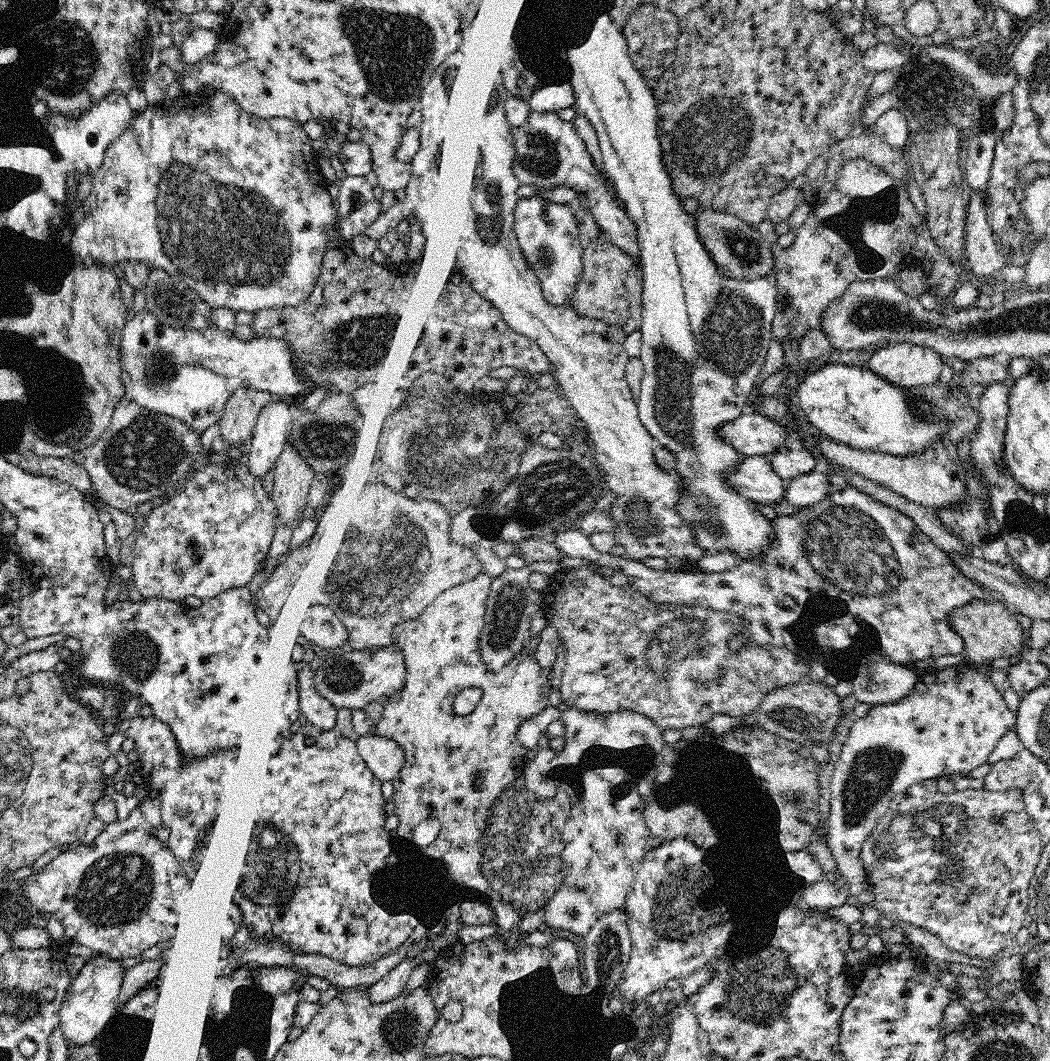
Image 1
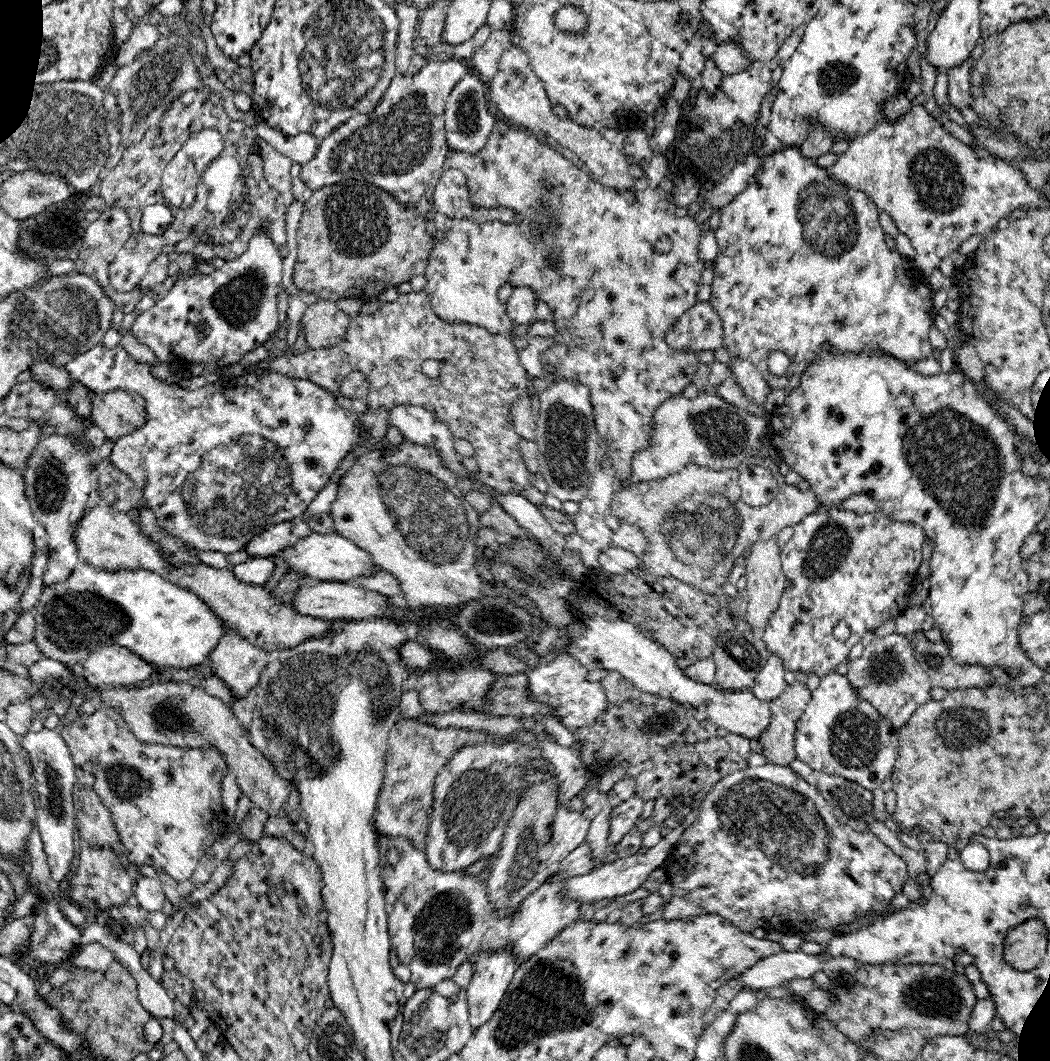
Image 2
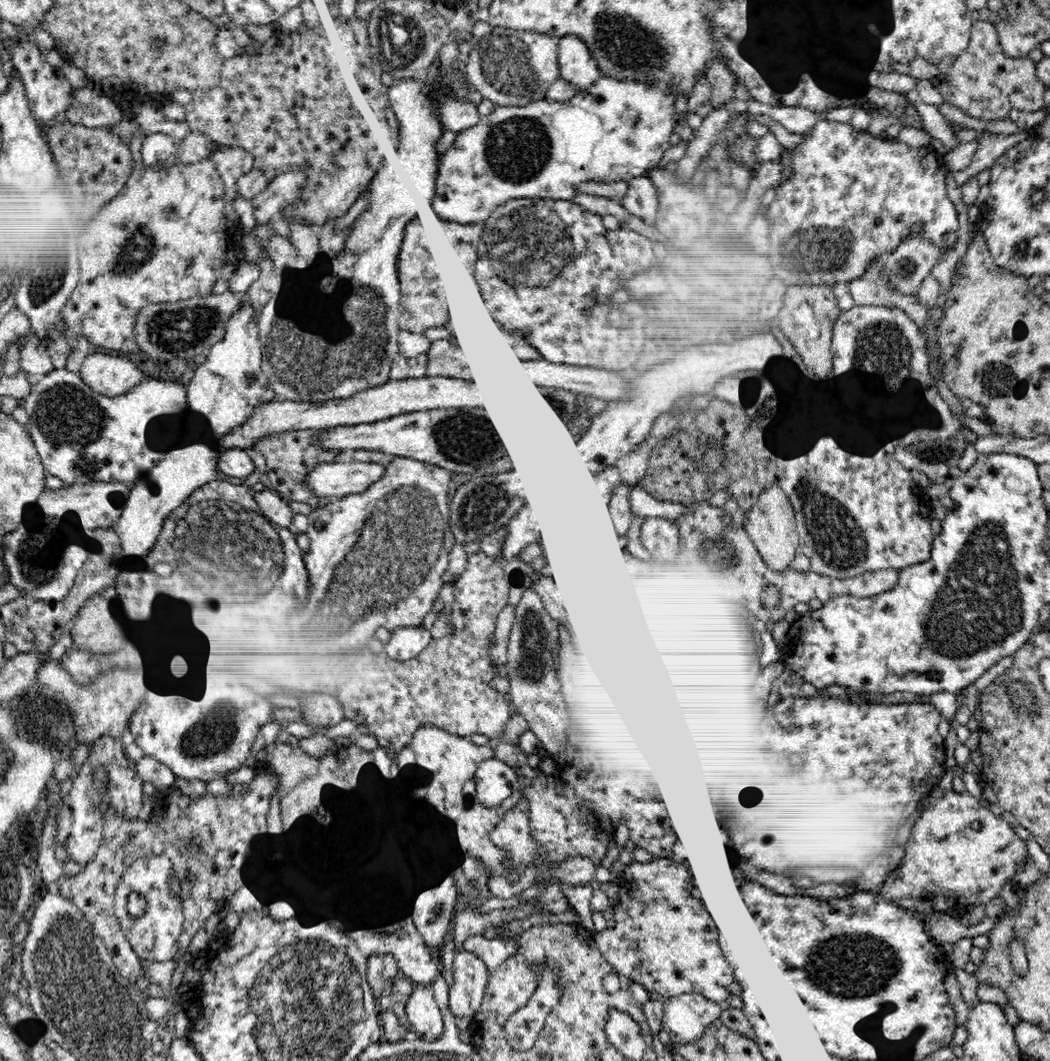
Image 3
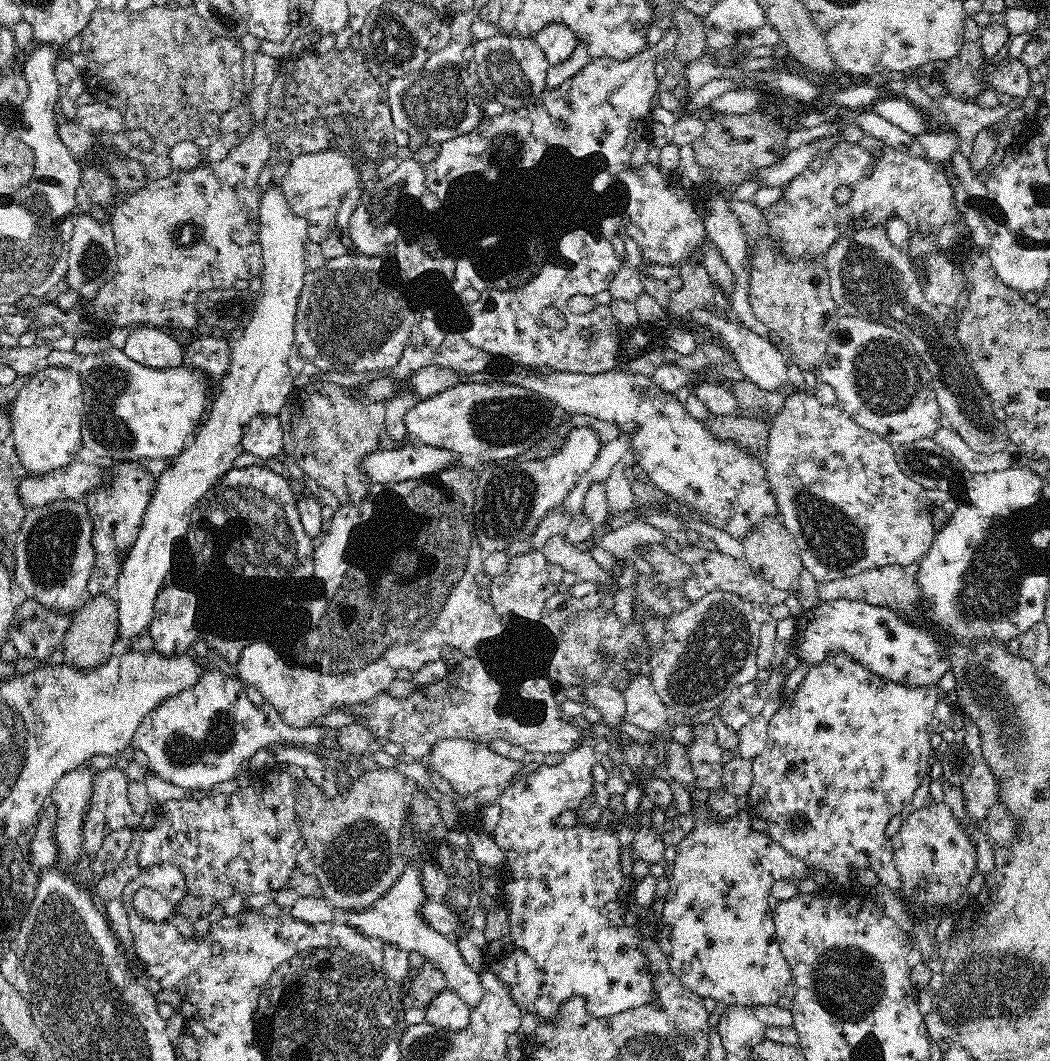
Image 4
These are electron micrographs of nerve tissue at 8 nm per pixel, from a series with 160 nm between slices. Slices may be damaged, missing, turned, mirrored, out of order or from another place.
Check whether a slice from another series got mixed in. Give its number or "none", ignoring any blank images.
none

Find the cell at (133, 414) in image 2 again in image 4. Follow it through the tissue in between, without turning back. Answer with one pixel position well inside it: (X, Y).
(93, 635)

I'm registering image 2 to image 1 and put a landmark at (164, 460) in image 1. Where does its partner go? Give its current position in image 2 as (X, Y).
(863, 665)

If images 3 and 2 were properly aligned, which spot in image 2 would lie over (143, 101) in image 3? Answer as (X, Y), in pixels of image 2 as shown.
(141, 941)

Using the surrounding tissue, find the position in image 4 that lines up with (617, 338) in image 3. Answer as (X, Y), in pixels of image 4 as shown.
(577, 343)

